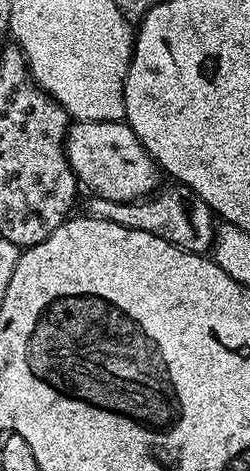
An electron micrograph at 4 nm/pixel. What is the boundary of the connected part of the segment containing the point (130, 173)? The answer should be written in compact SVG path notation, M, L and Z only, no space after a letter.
M82 120L73 123L68 129L68 139L64 142L64 149L77 181L83 187L85 184L92 196L101 196L114 202L141 200L143 196L157 191L161 183L159 182L161 173L158 171L156 161L144 149L142 142L126 122Z

